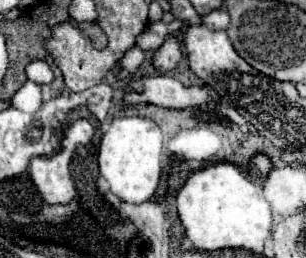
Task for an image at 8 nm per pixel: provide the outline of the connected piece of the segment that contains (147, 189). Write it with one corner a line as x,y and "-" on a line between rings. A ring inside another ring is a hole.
141,116
115,118
99,142
99,154
97,154
99,172
109,182
109,190
121,200
131,204
147,202
155,194
159,184
161,150
163,150
163,136
159,126
151,118

